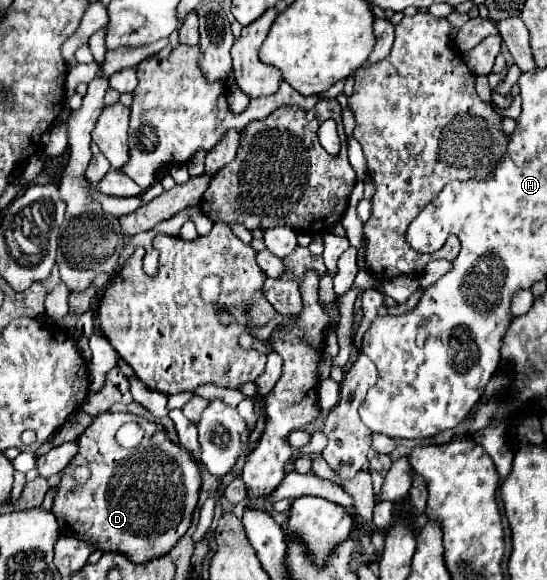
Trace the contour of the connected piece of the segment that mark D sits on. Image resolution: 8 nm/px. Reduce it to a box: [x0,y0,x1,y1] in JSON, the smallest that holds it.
[53,412,201,564]

